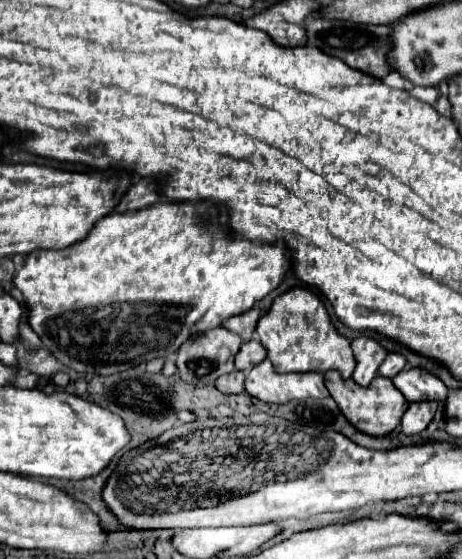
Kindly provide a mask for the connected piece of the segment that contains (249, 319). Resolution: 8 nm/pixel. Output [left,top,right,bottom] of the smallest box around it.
[223,306,261,342]

